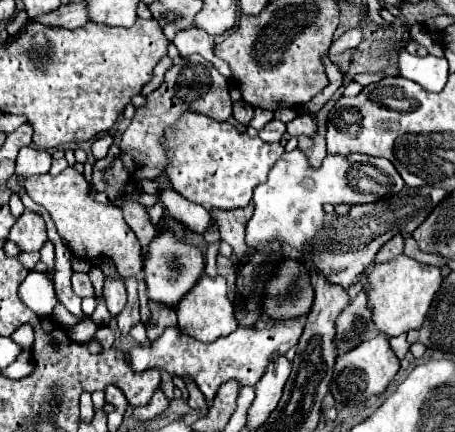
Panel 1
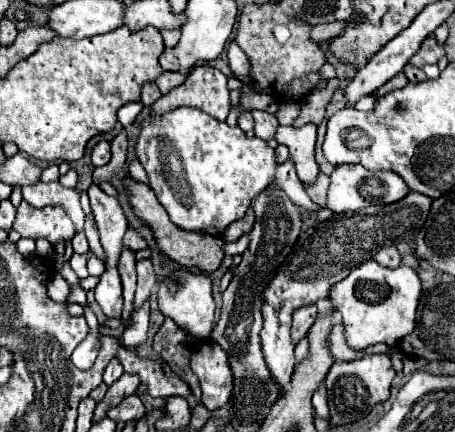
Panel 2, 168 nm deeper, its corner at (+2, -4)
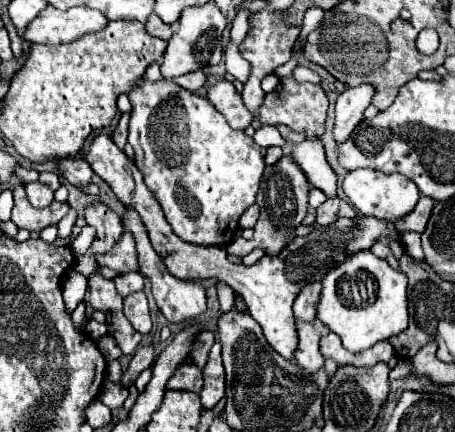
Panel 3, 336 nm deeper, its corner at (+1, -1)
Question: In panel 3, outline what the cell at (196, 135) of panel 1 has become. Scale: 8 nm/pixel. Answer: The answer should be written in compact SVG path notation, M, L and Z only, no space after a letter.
M140 80L140 84L128 94L128 98L132 102L128 144L136 154L134 164L144 174L146 186L158 198L164 216L176 236L202 246L230 244L238 230L242 212L250 204L254 204L256 192L260 188L260 178L266 168L260 146L254 142L254 138L246 136L244 130L232 130L224 116L208 102L208 98L184 90L172 84L172 80Z

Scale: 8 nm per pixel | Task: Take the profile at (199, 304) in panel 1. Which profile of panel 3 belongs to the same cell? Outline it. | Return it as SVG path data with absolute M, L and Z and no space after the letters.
M126 208L122 224L126 226L126 230L132 230L132 234L136 238L136 250L138 250L138 260L140 260L140 274L150 278L154 300L156 300L160 312L164 314L164 318L168 322L184 322L184 320L194 320L194 318L202 316L208 310L206 308L206 290L202 286L202 280L198 280L198 278L196 280L180 280L180 278L172 276L164 268L164 262L160 260L160 256L156 254L156 250L150 244L150 238L148 238L146 228L142 226L142 220L138 218L136 212L132 212L132 208Z

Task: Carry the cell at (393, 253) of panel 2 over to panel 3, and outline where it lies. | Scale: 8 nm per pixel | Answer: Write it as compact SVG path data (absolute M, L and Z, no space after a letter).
M376 242L376 244L370 248L370 252L374 252L378 258L386 260L386 262L388 262L392 268L398 268L398 260L394 258L392 250L390 250L386 244L382 244L382 242Z

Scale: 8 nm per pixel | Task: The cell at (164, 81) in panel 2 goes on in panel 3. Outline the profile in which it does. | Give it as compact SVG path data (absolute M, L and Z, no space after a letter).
M198 70L198 72L190 72L190 74L184 74L184 76L178 76L172 82L182 86L184 90L196 92L196 90L200 90L206 84L206 74L202 70Z

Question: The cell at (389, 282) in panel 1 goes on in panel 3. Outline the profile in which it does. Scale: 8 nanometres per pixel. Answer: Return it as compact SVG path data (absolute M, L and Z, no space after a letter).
M370 250L358 252L356 256L350 256L348 260L344 260L344 264L328 272L328 276L324 276L322 292L320 292L318 320L326 324L334 334L340 336L342 346L346 350L364 352L376 342L388 340L408 328L408 278L404 272L394 270L388 266L388 262L376 258Z

